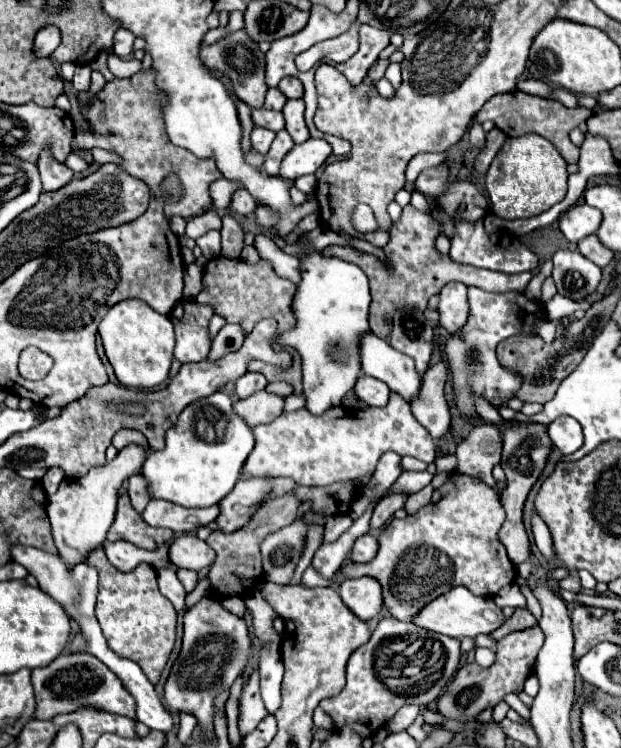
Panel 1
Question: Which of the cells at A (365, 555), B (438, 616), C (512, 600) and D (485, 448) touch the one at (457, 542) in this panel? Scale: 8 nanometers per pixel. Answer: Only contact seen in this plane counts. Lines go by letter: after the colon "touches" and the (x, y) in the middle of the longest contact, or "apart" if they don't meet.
A: touches (373, 557)
B: touches (448, 591)
C: touches (502, 588)
D: touches (479, 479)

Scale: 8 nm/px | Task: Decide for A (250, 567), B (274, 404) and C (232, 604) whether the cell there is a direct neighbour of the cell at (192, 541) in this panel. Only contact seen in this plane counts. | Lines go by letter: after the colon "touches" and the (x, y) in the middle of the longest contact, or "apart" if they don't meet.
A: touches (213, 550)
B: apart
C: apart

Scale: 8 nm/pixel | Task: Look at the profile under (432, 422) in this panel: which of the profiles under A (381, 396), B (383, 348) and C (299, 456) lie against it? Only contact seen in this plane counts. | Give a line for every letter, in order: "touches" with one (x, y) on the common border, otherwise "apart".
A: apart
B: touches (419, 388)
C: touches (420, 422)

